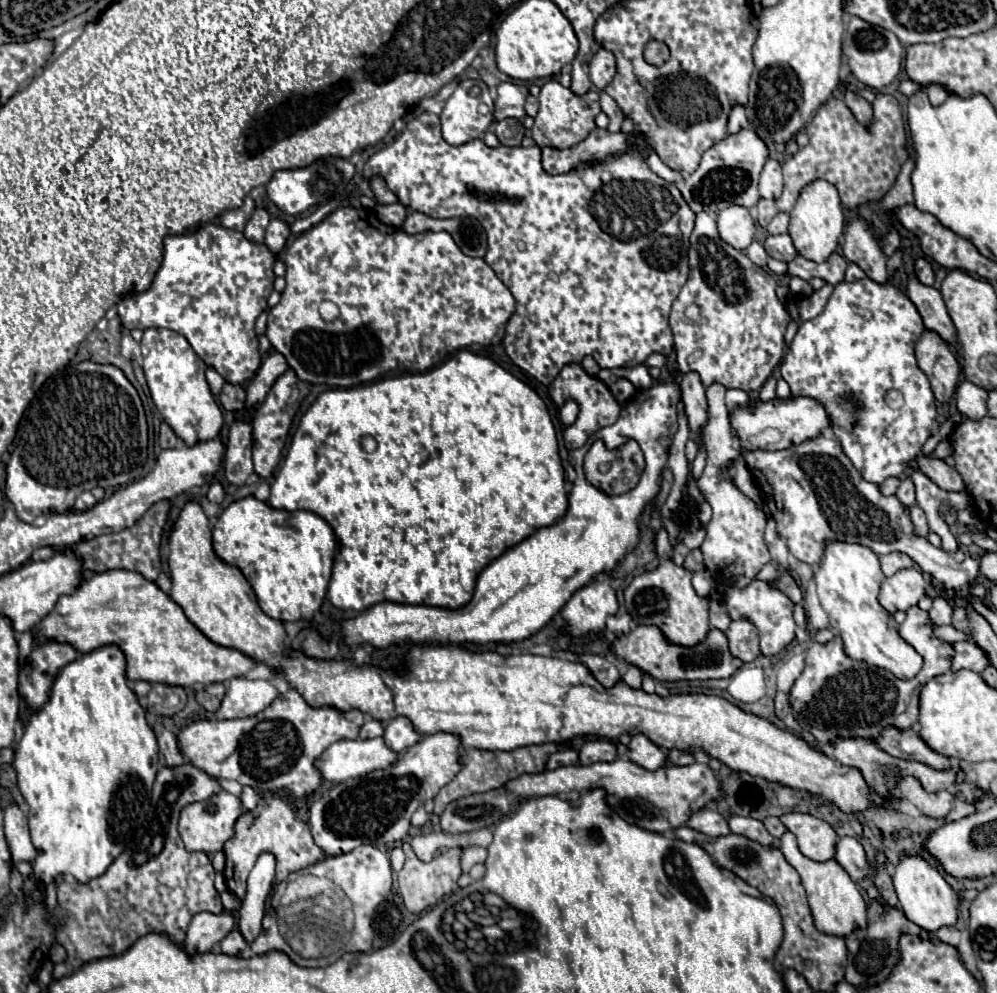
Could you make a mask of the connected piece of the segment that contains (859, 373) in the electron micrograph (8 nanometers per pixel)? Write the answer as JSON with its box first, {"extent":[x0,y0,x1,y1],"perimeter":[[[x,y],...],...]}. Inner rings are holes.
{"extent":[780,277,936,483],"perimeter":[[[868,277],[854,283],[838,283],[830,295],[826,309],[816,319],[804,321],[782,359],[780,373],[790,385],[792,395],[806,395],[824,403],[832,431],[860,475],[870,483],[882,483],[888,477],[900,477],[908,463],[922,453],[922,445],[932,433],[936,419],[936,399],[928,377],[918,367],[914,345],[924,331],[924,323],[916,305],[892,283],[876,283]],[[890,391],[902,393],[902,407],[892,409],[886,401]]]}

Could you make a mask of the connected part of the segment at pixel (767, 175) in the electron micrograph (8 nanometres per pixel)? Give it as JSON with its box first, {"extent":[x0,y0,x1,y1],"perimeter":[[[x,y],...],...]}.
{"extent":[758,159,782,199],"perimeter":[[[774,159],[766,161],[762,175],[760,175],[758,191],[760,191],[760,197],[766,197],[766,199],[780,197],[780,193],[782,193],[782,169],[780,169],[778,161],[774,161]]]}

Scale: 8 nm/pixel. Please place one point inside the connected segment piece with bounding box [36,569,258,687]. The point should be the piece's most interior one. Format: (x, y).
(121, 607)

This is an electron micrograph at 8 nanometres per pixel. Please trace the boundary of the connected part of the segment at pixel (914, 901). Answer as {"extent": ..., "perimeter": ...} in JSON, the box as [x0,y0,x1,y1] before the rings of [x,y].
{"extent":[894,855,958,931],"perimeter":[[[902,855],[900,861],[894,865],[894,889],[898,893],[898,901],[902,911],[910,921],[926,931],[936,931],[944,925],[954,925],[958,917],[958,899],[956,891],[946,883],[936,867],[932,867],[926,859],[918,855]]]}

